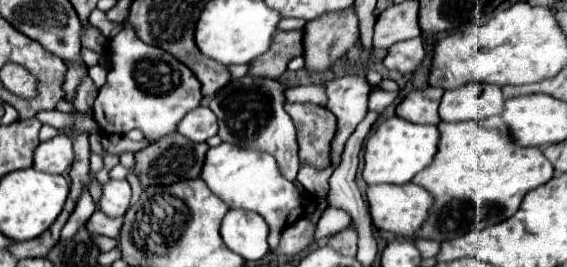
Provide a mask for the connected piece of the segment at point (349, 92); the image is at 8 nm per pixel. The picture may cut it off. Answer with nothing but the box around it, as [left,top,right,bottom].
[323,75,371,167]

